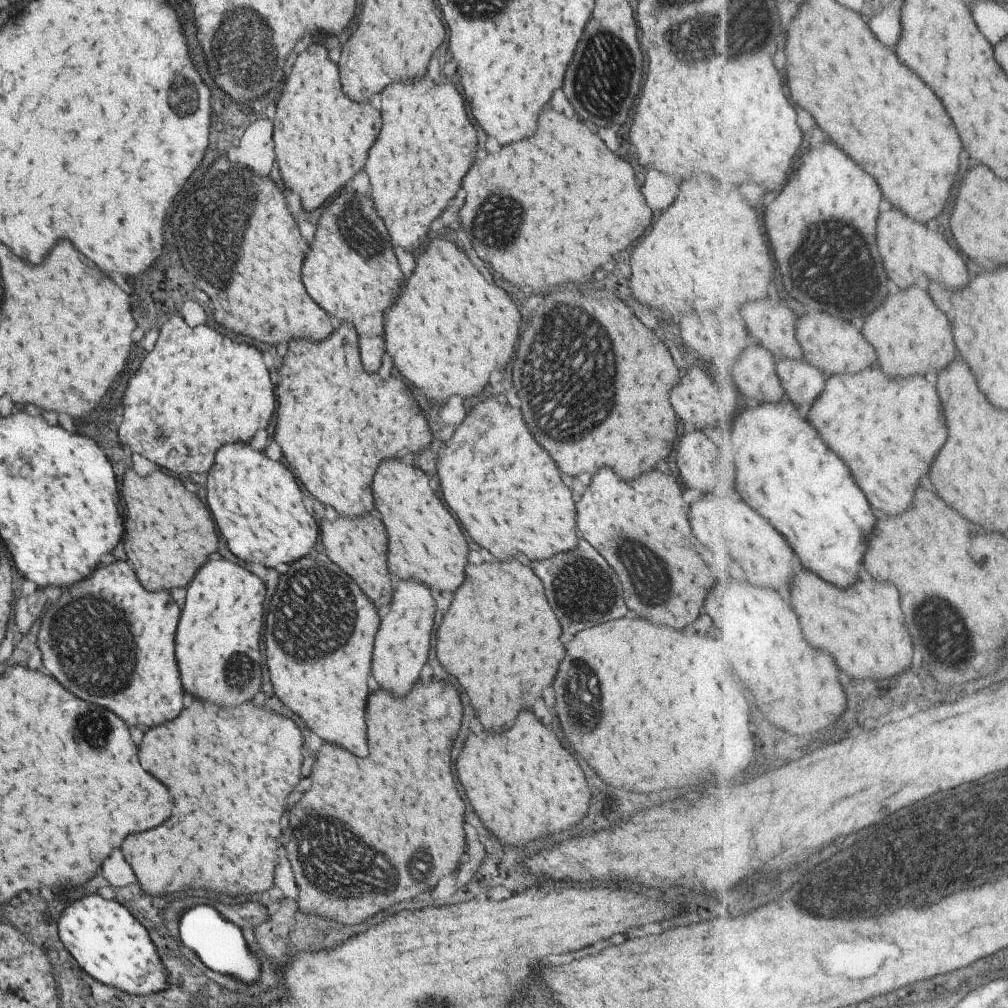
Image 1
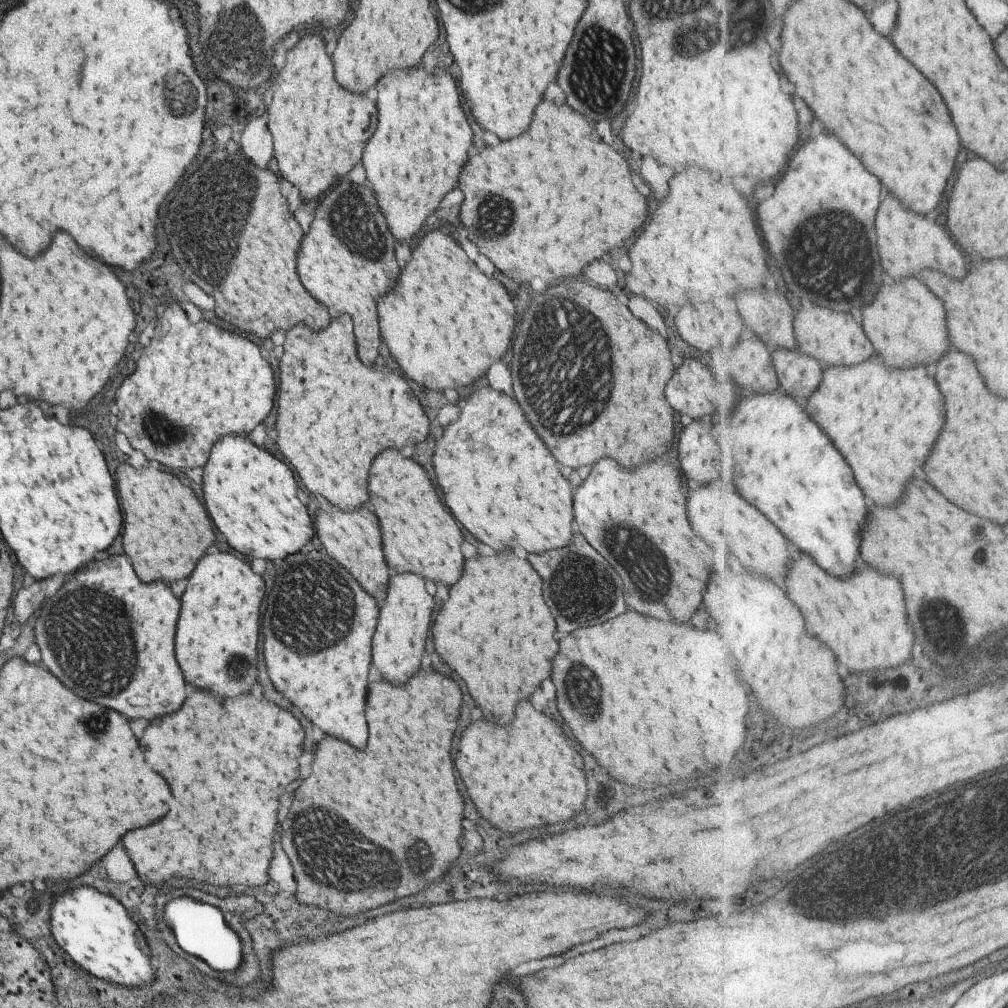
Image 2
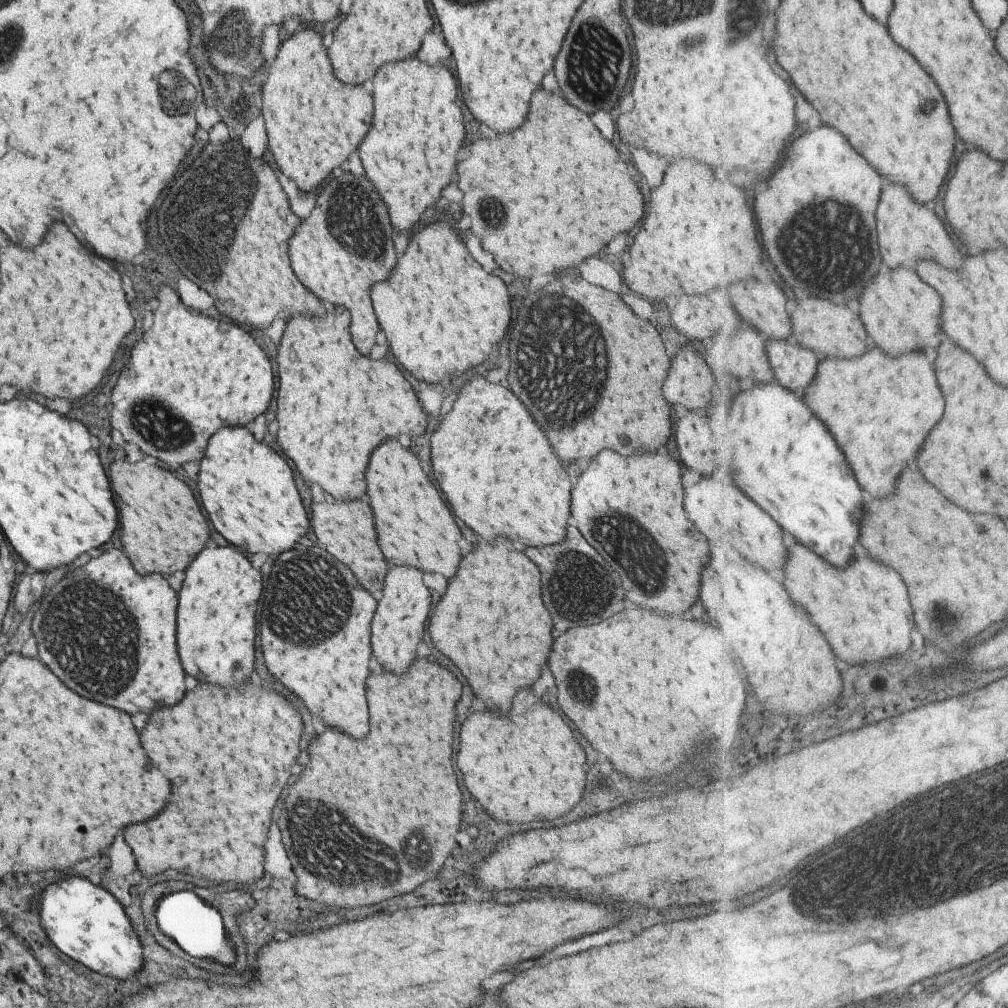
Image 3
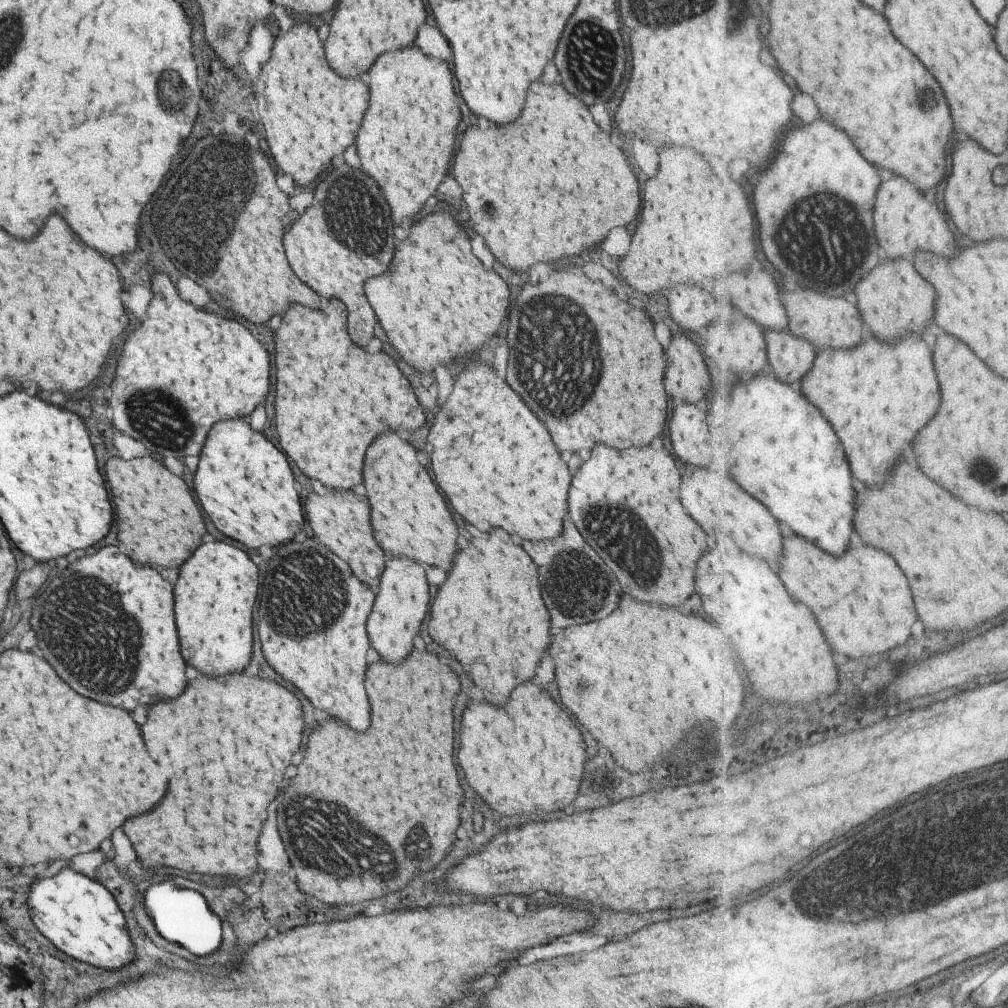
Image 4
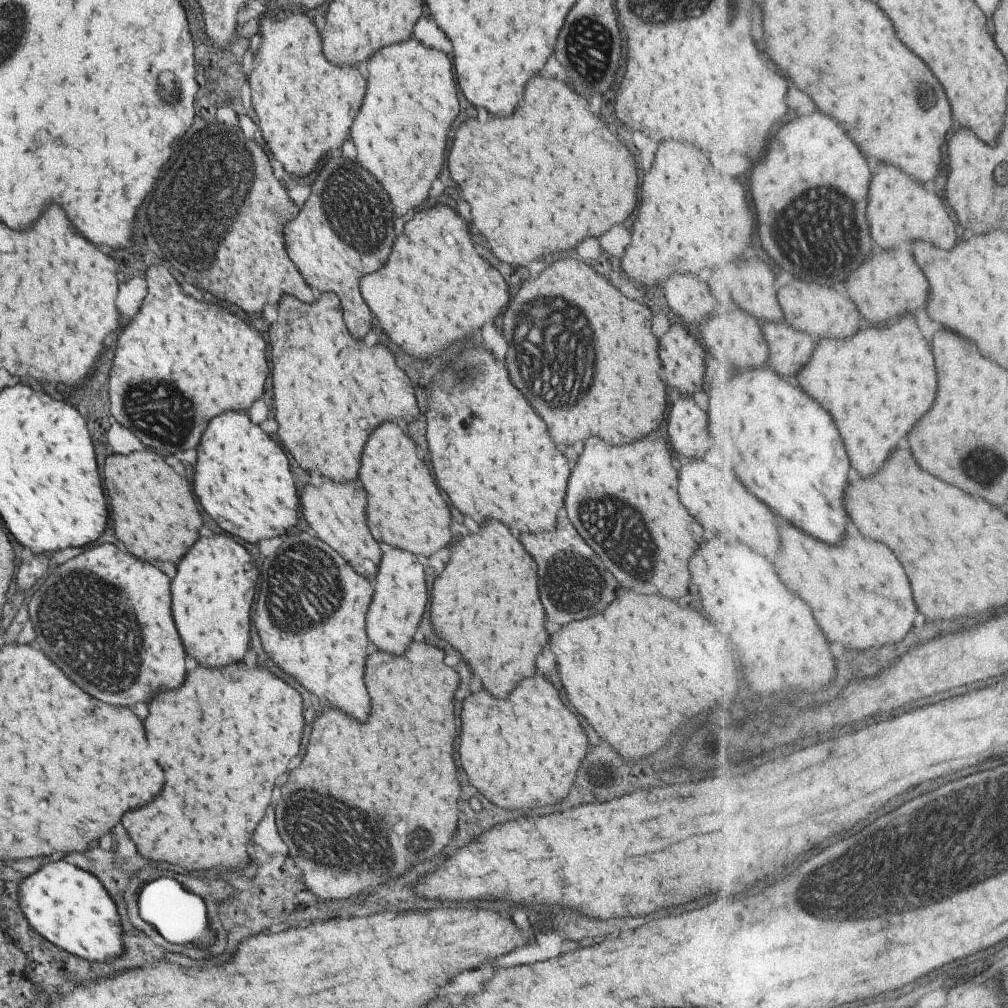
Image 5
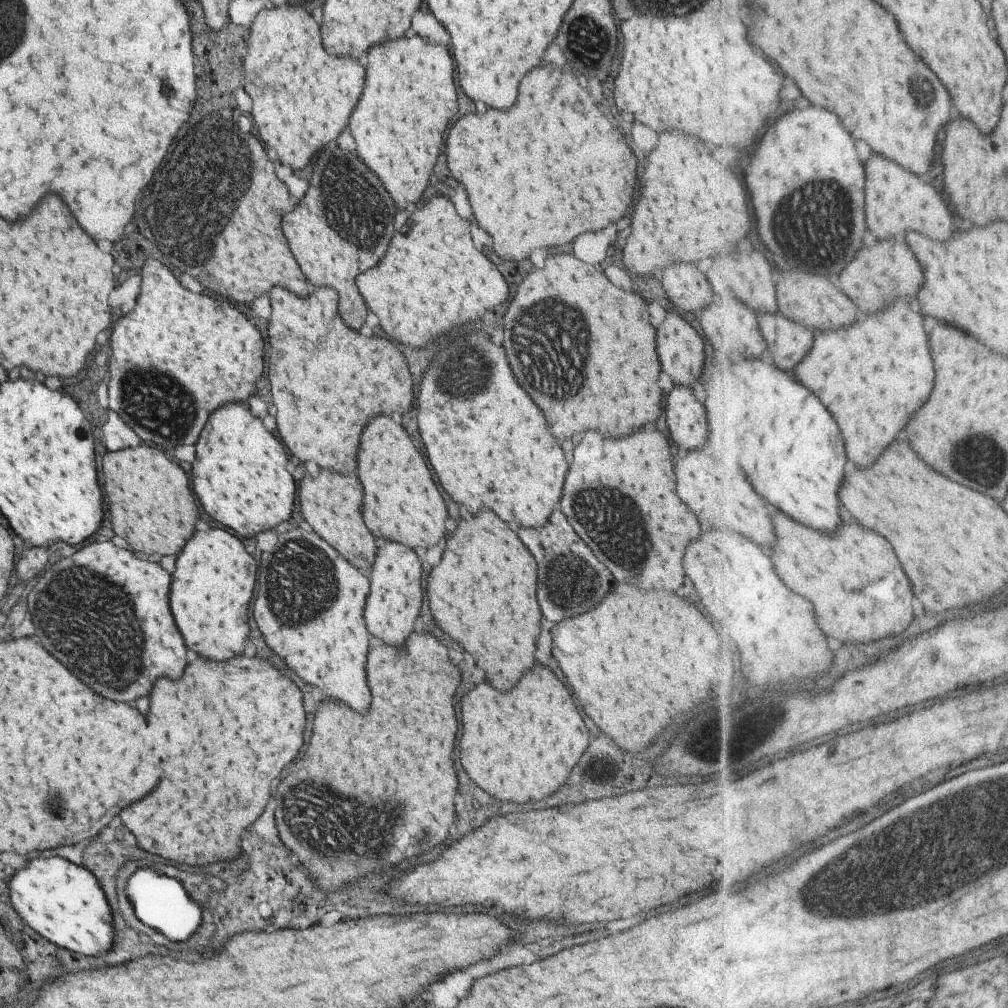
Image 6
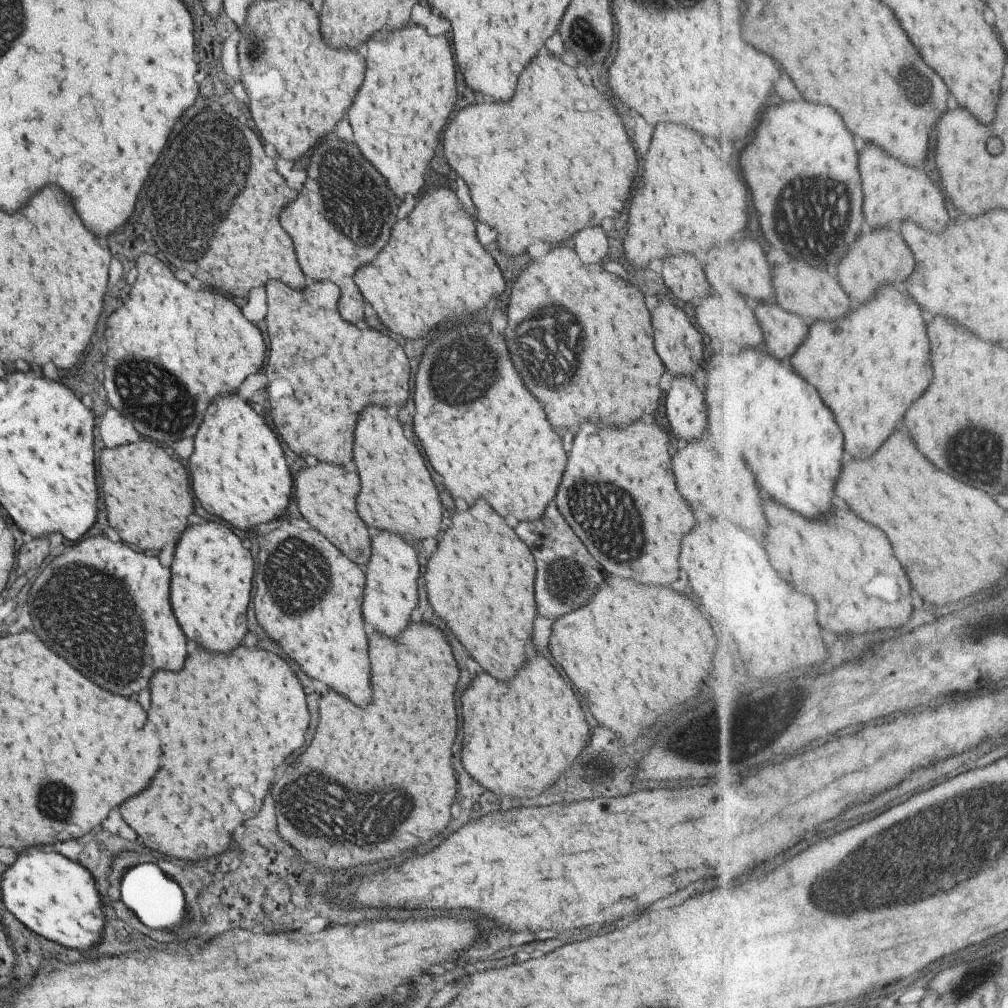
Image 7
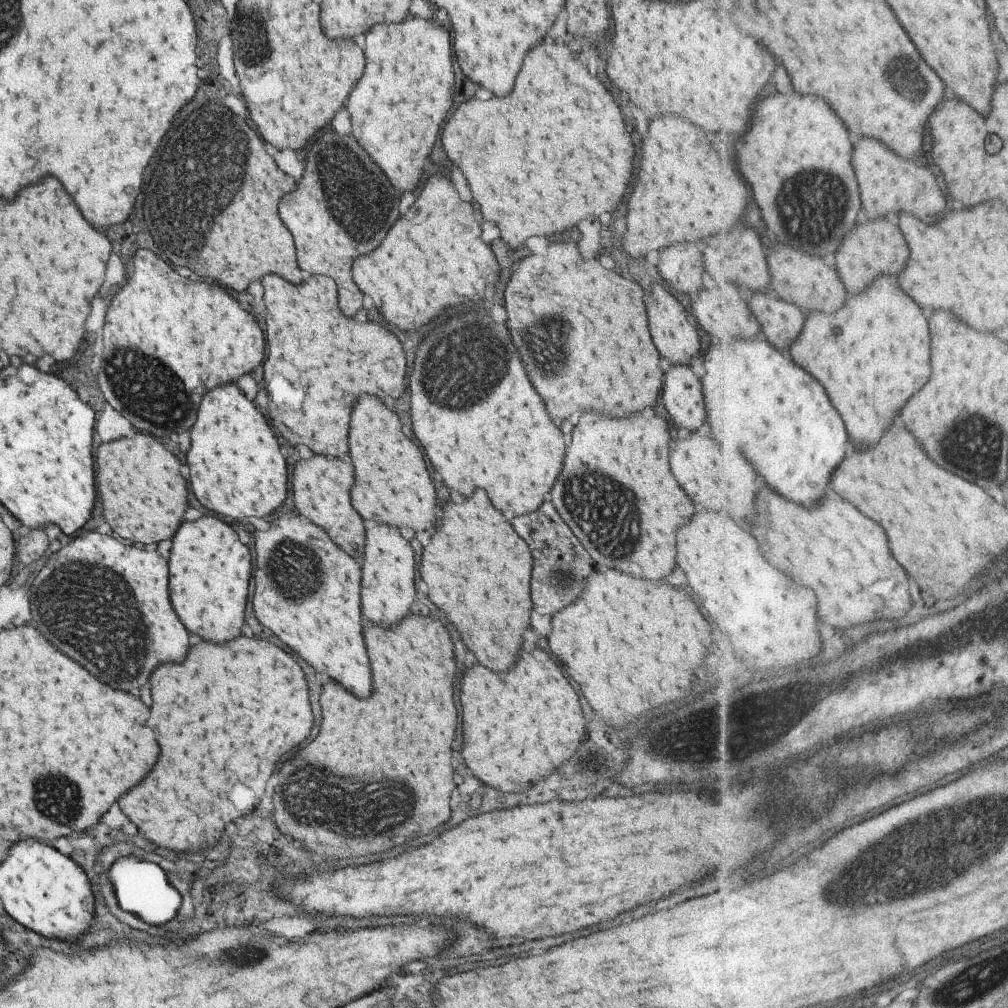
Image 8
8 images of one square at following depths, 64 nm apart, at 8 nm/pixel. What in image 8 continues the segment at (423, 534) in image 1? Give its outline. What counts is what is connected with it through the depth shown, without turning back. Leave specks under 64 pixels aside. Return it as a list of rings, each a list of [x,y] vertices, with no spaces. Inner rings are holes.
[[[357,396],[347,434],[349,458],[353,464],[353,486],[349,490],[349,500],[361,518],[375,520],[379,524],[407,526],[411,530],[425,530],[435,522],[435,494],[429,480],[425,460],[419,448],[401,432],[397,416],[385,408],[373,396]]]

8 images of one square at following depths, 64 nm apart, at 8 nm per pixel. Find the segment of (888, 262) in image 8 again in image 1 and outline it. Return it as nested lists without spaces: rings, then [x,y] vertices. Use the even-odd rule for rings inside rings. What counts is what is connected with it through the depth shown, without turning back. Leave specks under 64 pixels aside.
[[[926,286],[893,290],[895,292],[891,292],[885,304],[877,308],[877,312],[864,318],[860,330],[877,350],[883,370],[891,376],[913,376],[945,368],[955,360],[957,354],[951,322],[945,310],[935,304],[930,289]]]

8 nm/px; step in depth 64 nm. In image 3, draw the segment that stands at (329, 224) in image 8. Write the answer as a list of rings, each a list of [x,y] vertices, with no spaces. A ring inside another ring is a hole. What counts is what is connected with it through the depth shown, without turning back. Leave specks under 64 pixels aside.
[[[333,170],[315,198],[315,208],[301,220],[293,236],[287,240],[287,256],[297,280],[323,302],[341,304],[351,316],[351,340],[355,348],[367,356],[373,346],[377,322],[369,298],[373,282],[389,276],[395,266],[391,226],[385,204],[377,196],[367,178]],[[359,188],[359,190],[357,190]],[[357,210],[363,210],[357,216]],[[385,274],[385,276],[383,276]]]

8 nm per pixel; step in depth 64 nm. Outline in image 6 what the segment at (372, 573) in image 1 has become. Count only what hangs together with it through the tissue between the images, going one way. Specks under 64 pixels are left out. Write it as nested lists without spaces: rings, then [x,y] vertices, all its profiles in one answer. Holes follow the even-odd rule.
[[[319,472],[317,480],[305,474],[299,482],[297,500],[304,522],[311,526],[313,532],[327,542],[335,552],[338,552],[353,568],[371,568],[375,556],[375,542],[365,528],[359,512],[359,498],[361,498],[361,484],[353,476]]]

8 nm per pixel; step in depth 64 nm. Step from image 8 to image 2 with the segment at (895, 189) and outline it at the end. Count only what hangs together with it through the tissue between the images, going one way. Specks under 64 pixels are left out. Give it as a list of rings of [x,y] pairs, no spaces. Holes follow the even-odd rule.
[[[887,193],[879,204],[875,216],[875,232],[881,266],[887,279],[894,283],[909,280],[911,273],[919,276],[924,270],[939,270],[947,276],[951,274],[951,278],[965,276],[967,272],[967,262],[963,262],[965,254],[951,240],[951,236],[947,236],[947,232],[927,216],[907,210],[905,202],[901,202],[895,194]]]

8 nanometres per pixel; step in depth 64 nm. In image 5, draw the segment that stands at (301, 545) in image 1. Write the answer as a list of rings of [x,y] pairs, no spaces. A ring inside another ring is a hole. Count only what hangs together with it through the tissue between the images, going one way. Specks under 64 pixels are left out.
[[[225,412],[209,420],[199,440],[193,492],[221,530],[247,542],[271,538],[297,520],[299,502],[287,464],[285,452],[245,412]]]

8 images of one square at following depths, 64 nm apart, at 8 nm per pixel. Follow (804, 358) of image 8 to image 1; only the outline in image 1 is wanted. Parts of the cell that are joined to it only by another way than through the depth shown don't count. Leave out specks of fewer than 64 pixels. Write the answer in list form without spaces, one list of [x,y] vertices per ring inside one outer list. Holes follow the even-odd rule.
[[[865,368],[853,376],[836,374],[828,377],[827,388],[813,404],[807,419],[819,432],[823,432],[823,440],[827,436],[827,446],[833,446],[835,452],[839,452],[839,456],[851,464],[857,484],[863,488],[863,492],[867,492],[871,504],[885,514],[903,514],[913,504],[917,490],[915,486],[919,486],[921,474],[929,474],[939,448],[943,448],[947,440],[947,418],[937,386],[925,376],[893,380],[879,368]]]

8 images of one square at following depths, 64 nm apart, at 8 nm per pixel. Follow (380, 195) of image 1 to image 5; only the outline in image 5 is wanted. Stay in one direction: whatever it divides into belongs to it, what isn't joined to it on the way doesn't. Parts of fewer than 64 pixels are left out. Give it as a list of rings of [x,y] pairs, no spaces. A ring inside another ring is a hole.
[[[407,40],[377,50],[367,60],[367,74],[369,82],[365,96],[351,122],[349,134],[355,144],[357,162],[363,164],[363,168],[371,172],[375,180],[379,180],[395,208],[395,216],[403,216],[407,210],[417,208],[425,200],[431,180],[437,176],[443,162],[447,132],[459,110],[451,64],[443,52],[425,48],[417,40]]]

